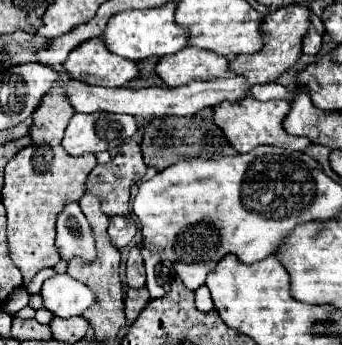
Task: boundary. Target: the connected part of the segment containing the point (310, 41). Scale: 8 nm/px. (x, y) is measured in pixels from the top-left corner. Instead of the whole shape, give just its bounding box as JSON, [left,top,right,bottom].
[303,25,323,55]

